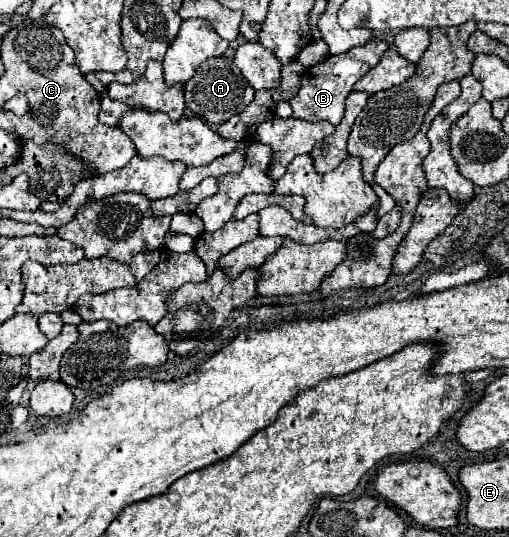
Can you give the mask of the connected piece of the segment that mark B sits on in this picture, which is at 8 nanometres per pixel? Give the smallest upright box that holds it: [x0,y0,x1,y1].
[289,39,389,125]

